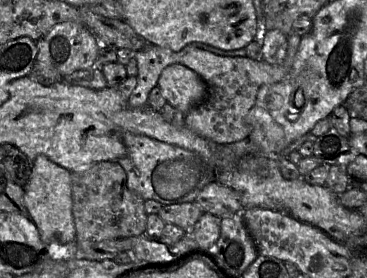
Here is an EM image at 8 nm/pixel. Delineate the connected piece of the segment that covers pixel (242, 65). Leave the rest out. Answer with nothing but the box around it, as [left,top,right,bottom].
[180,16,312,145]

